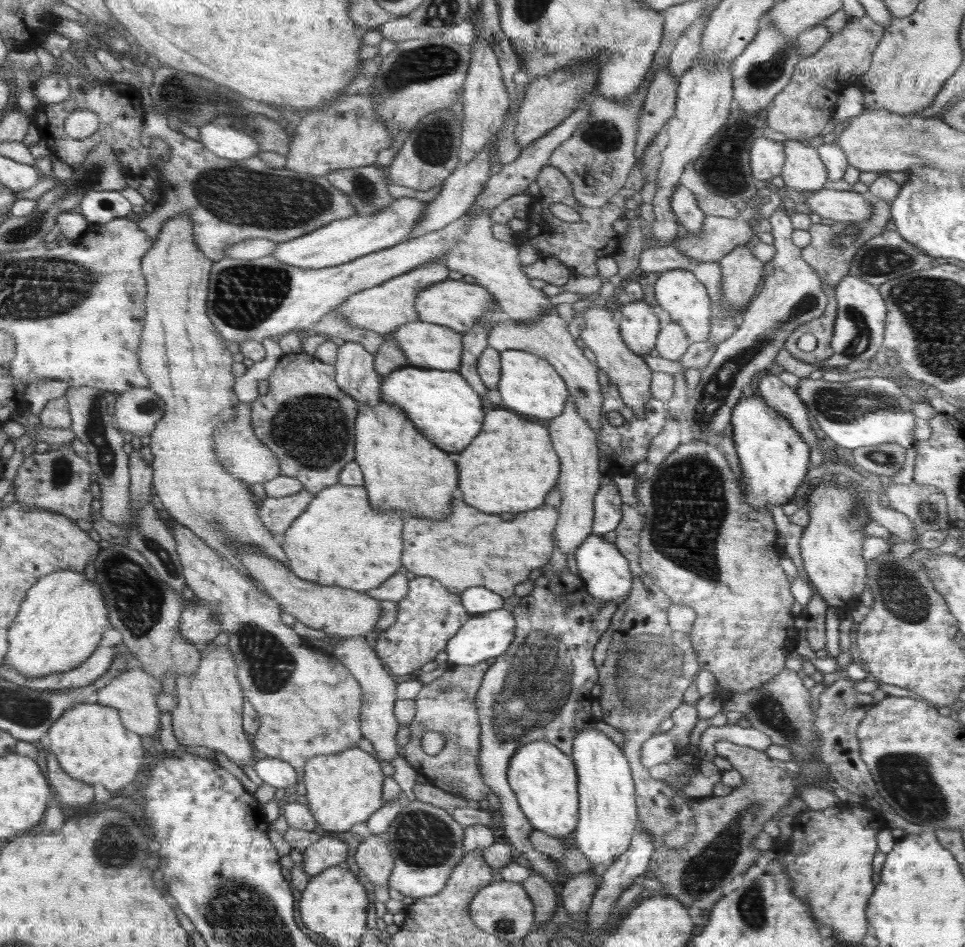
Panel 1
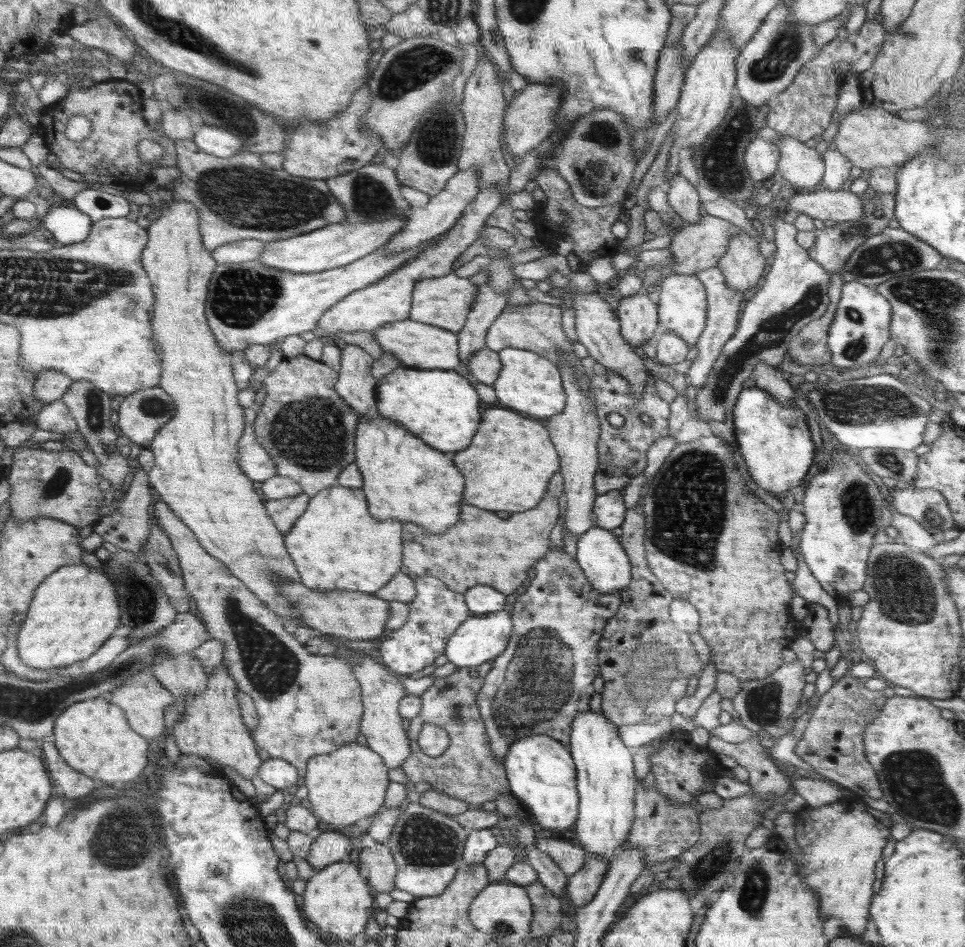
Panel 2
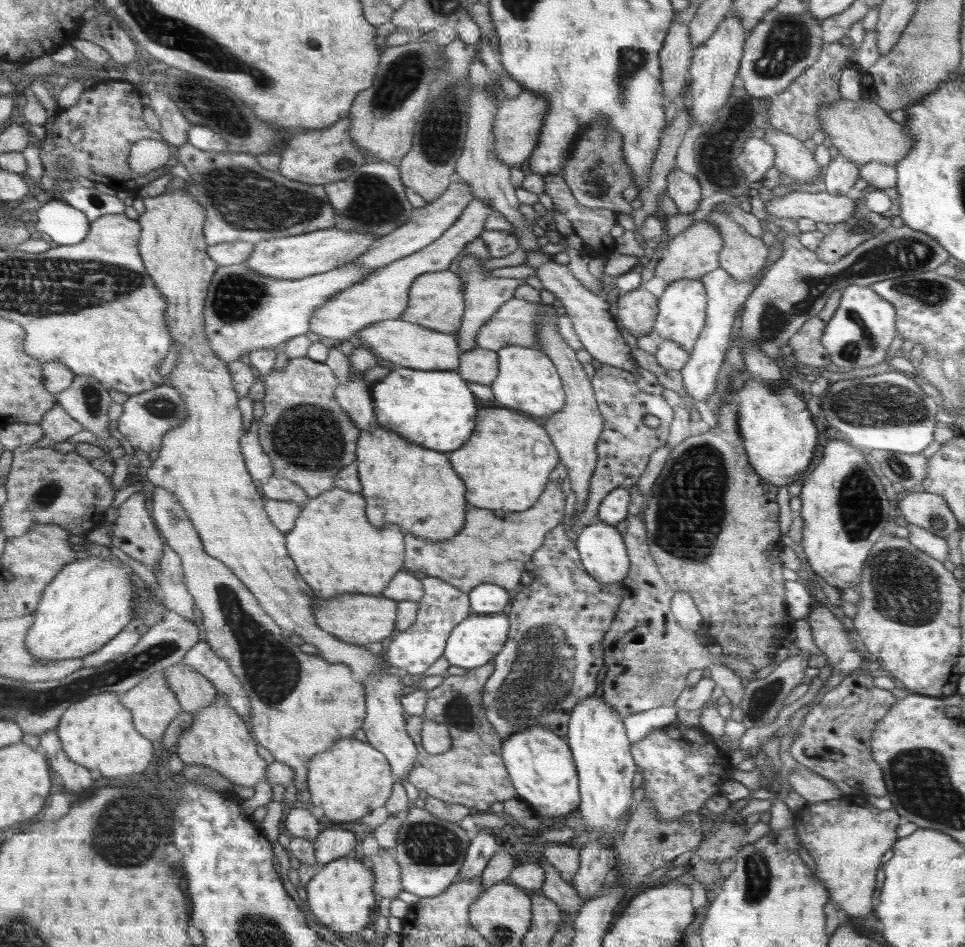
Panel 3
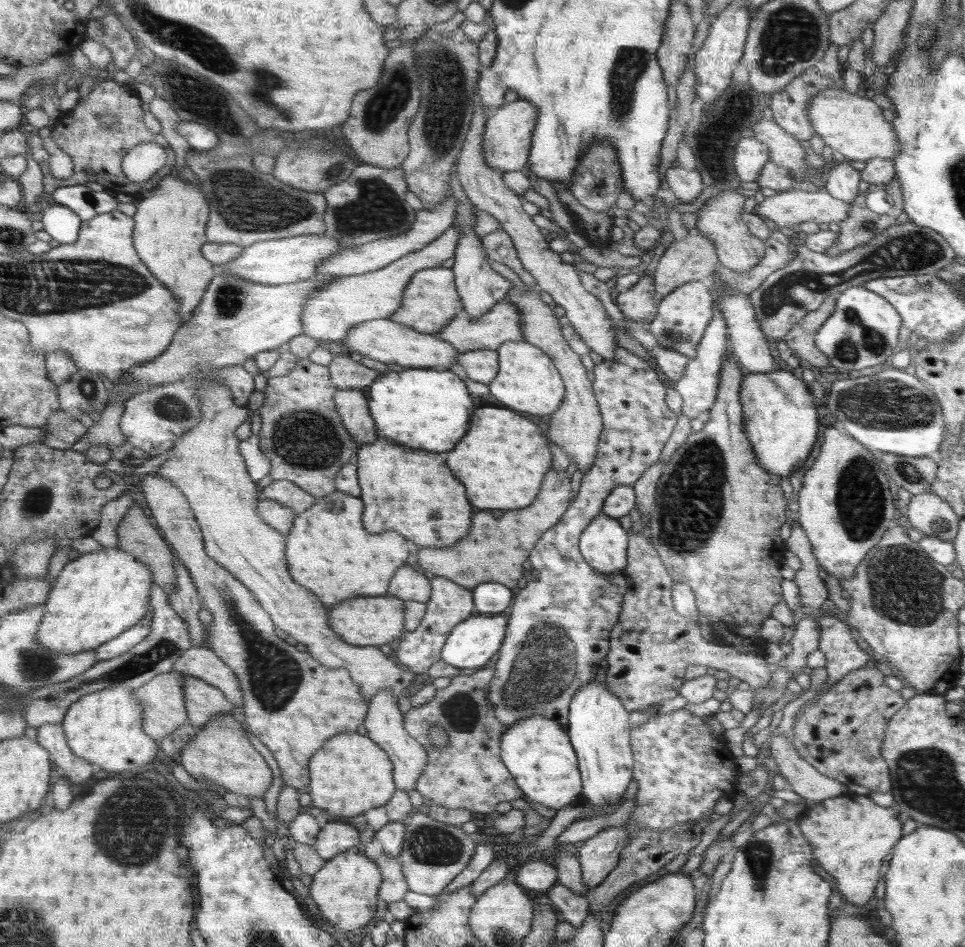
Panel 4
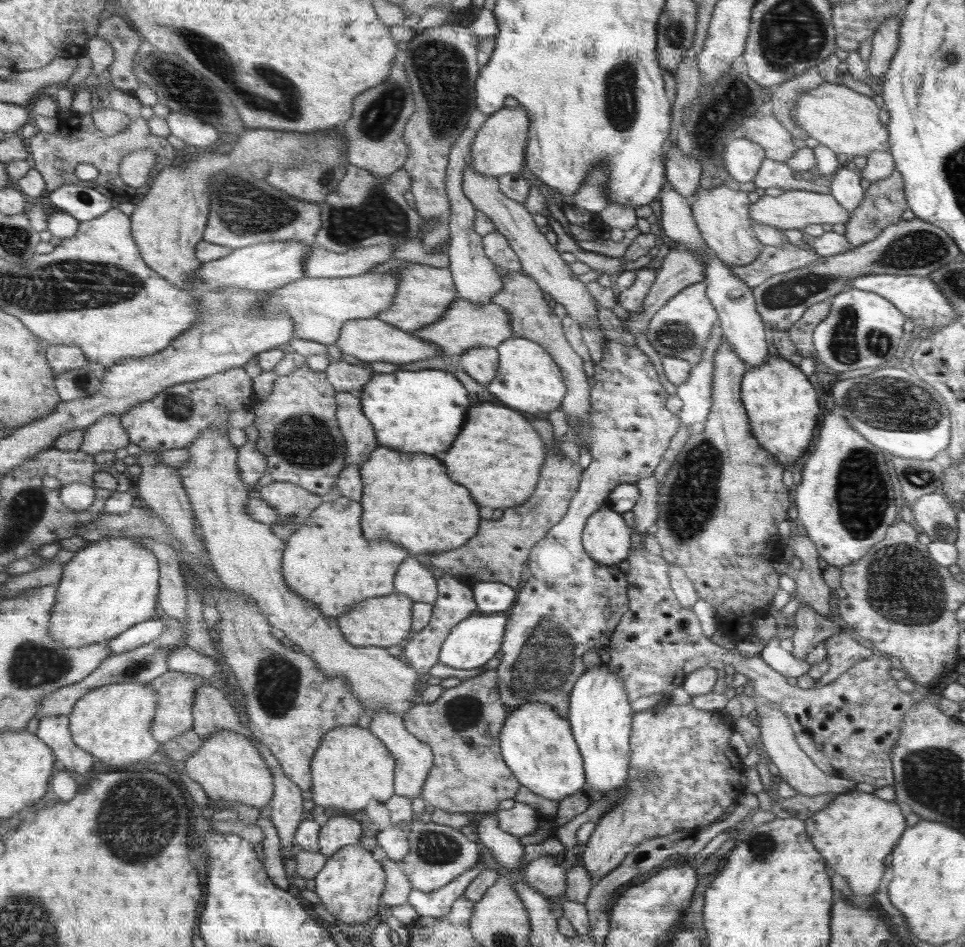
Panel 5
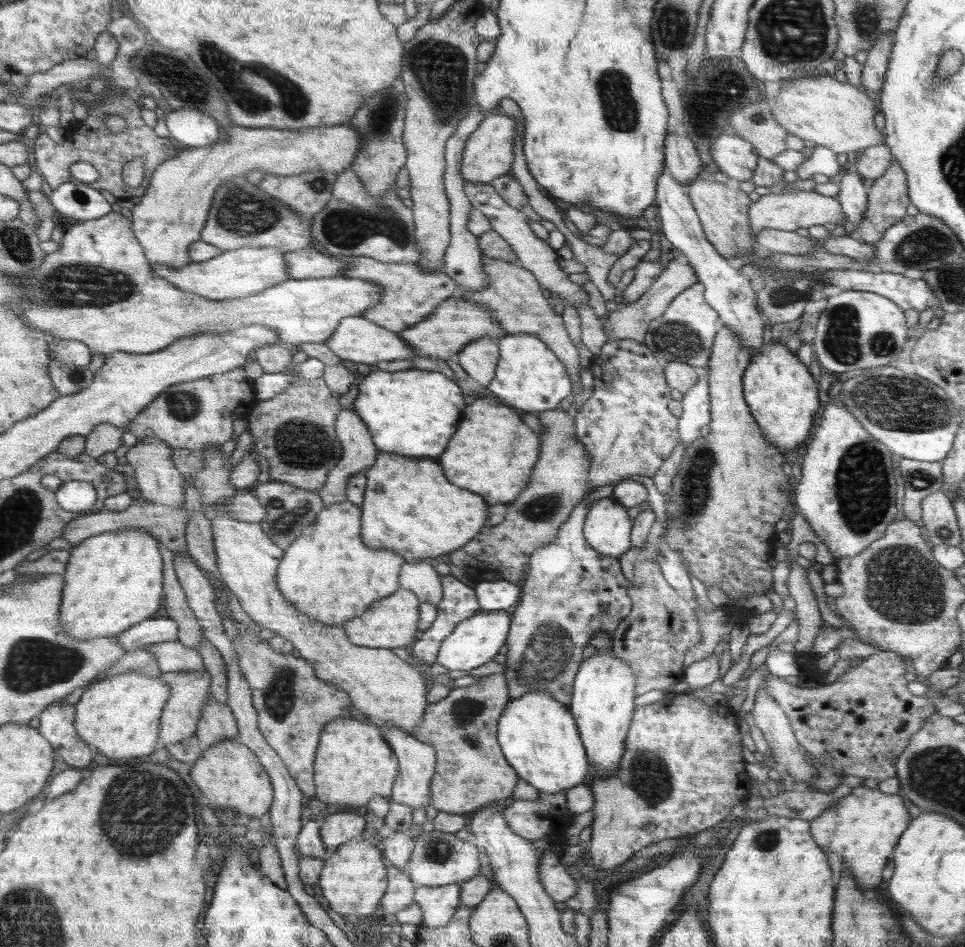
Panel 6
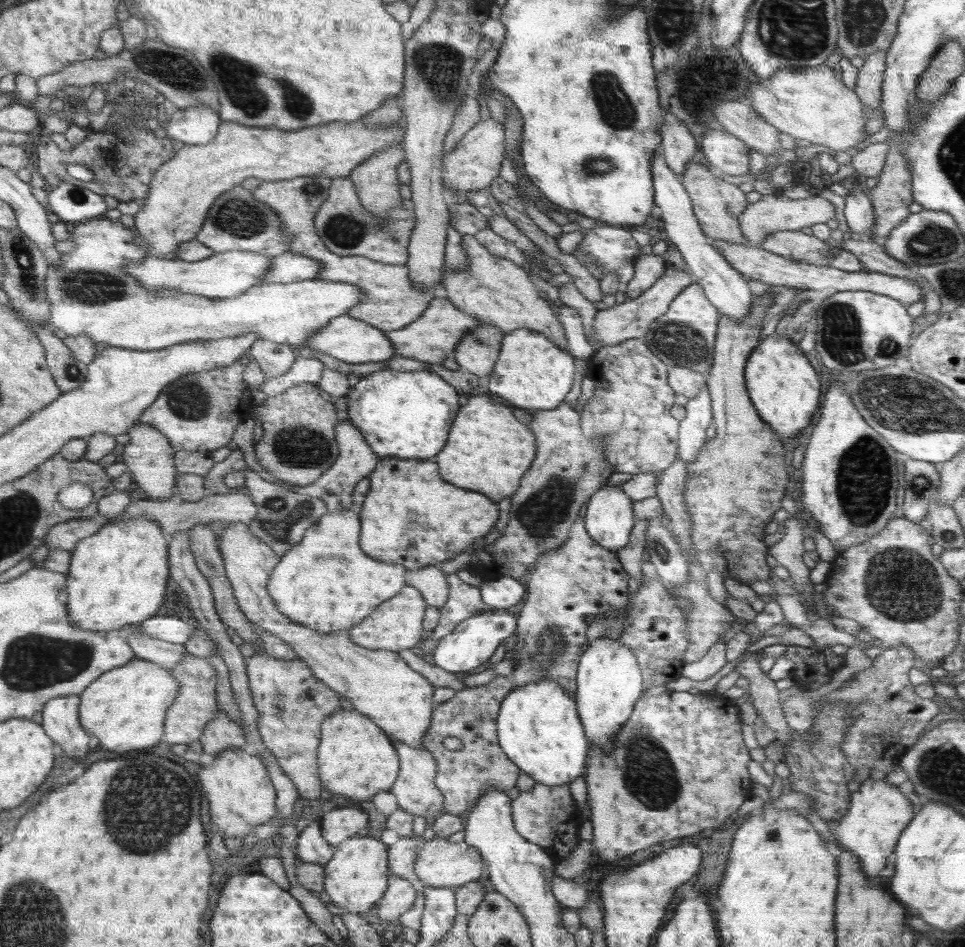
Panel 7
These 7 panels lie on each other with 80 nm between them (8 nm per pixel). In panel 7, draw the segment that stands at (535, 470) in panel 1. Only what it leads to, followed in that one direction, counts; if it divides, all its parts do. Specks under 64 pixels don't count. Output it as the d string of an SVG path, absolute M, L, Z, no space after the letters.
M482 390L462 406L462 414L458 414L458 422L454 422L454 434L450 434L450 442L446 442L446 450L438 454L436 462L442 466L442 478L450 478L454 486L490 494L490 498L498 502L516 492L520 478L536 456L537 442L534 434L514 418L507 403L485 390L486 394L480 392Z

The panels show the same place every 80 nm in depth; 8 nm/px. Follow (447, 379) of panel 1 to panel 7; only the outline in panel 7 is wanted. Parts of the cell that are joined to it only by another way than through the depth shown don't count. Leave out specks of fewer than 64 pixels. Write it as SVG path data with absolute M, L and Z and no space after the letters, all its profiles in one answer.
M382 370L362 377L358 383L345 394L346 410L349 422L364 434L365 441L376 451L380 460L386 457L430 458L440 452L446 444L450 426L458 414L458 394L452 385L446 383L431 370L414 372L394 372Z

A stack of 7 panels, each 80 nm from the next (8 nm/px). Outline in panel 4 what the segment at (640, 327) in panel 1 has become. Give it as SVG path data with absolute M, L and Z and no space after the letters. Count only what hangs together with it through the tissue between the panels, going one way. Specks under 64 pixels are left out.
M644 275L640 282L631 290L620 293L615 304L622 311L622 314L632 322L638 322L645 328L656 316L657 305L653 299L653 278L651 275Z

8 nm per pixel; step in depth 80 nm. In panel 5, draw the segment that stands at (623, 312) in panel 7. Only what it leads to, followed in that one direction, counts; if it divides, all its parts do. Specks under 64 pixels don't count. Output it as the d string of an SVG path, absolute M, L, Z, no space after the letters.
M680 245L676 246L674 250L670 249L670 252L664 258L662 266L656 271L656 279L654 284L652 284L652 288L650 288L650 292L648 292L648 296L643 302L641 309L638 312L630 313L628 318L625 319L625 328L630 332L630 334L634 335L636 339L636 345L639 350L642 350L646 356L648 356L650 362L656 369L656 373L658 373L658 379L660 383L666 389L666 393L669 395L677 394L677 386L672 384L668 378L666 378L664 368L662 365L661 356L654 350L654 347L651 346L650 341L647 339L645 335L645 331L647 330L648 324L650 324L653 316L670 300L670 298L674 297L674 295L678 294L679 291L684 290L684 288L697 284L705 279L706 271L705 265L706 262L704 259L700 259L700 257L696 257L694 253L690 253L686 247L682 247Z

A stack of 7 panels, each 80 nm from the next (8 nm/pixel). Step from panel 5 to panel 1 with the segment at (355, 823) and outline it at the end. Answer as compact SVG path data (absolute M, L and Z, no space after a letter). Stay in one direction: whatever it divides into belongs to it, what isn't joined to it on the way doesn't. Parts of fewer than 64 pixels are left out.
M317 837L303 852L302 868L309 878L324 873L326 869L344 863L348 848L335 837Z

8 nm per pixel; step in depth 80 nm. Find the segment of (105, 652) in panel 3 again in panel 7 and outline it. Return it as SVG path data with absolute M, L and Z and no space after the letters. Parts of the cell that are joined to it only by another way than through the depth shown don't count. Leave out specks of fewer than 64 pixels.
M154 615L145 621L138 623L139 629L148 636L162 639L172 643L185 644L189 636L193 634L195 626L176 616Z

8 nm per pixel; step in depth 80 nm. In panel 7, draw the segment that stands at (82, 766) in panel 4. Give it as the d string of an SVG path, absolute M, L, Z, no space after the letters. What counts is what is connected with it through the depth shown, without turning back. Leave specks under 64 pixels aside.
M78 694L54 698L42 712L42 724L46 734L57 742L67 757L82 762L88 752L91 734L81 726L81 699Z

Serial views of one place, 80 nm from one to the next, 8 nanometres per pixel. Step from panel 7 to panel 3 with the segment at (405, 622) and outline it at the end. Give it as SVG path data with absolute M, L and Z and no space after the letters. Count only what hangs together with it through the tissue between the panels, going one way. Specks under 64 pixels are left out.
M358 593L337 594L334 598L313 599L313 613L317 625L351 645L364 645L370 642L387 642L397 632L395 622L398 603L380 595Z

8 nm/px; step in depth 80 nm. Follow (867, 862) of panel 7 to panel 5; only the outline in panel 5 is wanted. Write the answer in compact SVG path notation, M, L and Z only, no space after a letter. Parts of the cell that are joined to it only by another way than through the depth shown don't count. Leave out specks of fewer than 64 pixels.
M854 788L837 795L822 810L804 820L806 836L834 872L846 878L854 896L868 896L876 892L884 874L884 858L894 850L907 830L905 816L898 803L884 801L874 793Z

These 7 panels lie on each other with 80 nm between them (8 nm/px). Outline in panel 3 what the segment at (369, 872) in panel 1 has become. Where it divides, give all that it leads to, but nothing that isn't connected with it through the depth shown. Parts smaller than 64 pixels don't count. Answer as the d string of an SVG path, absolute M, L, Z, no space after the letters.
M380 848L376 855L365 857L376 878L374 890L379 897L396 899L403 891L401 868L391 850Z

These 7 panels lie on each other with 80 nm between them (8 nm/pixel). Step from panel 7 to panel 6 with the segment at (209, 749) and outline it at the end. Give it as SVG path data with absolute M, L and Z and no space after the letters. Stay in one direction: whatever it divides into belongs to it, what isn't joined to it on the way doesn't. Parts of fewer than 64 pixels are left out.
M210 694L210 706L206 706L206 715L202 715L200 722L198 722L196 735L199 740L199 744L202 748L208 746L214 746L227 738L235 738L240 736L240 728L237 726L237 720L234 719L233 712L227 703L220 703L214 699L214 696Z

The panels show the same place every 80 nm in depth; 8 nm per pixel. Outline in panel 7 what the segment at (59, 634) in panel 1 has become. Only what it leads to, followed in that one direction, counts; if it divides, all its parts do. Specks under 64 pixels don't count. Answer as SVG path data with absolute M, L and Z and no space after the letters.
M130 517L104 523L92 536L83 538L72 552L68 574L70 622L82 630L109 633L112 629L136 625L162 606L168 580L168 550L164 531L154 519Z

